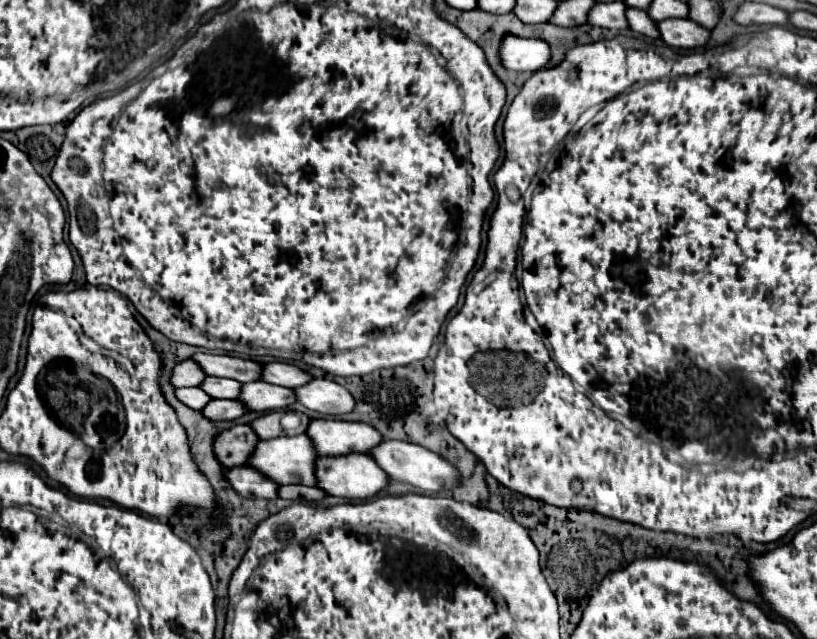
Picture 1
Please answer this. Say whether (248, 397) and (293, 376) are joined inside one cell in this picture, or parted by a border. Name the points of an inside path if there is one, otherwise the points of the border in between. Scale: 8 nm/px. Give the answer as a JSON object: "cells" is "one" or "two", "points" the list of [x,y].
{"cells":"two","points":[[262,380],[268,381],[269,383],[282,385],[283,387],[290,387],[291,389],[295,390]]}

